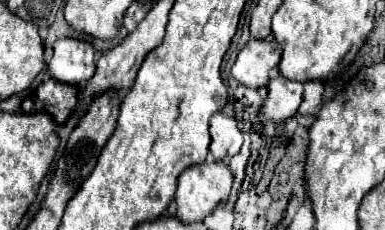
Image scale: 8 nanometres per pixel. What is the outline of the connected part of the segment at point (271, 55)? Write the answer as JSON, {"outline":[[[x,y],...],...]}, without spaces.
{"outline":[[[250,38],[232,66],[232,76],[248,88],[268,86],[270,82],[268,74],[272,68],[278,66],[280,54],[282,48],[276,40]]]}

